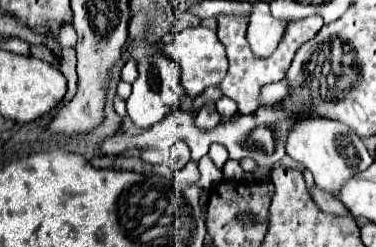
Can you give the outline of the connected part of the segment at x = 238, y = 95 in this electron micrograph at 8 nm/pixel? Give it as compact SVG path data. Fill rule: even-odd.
M218 16L216 22L218 22L218 28L216 28L218 40L222 42L222 46L226 50L226 58L230 62L228 74L218 86L222 90L222 96L228 96L238 104L238 114L252 114L254 110L264 106L260 102L262 86L284 80L286 70L290 68L290 62L292 62L294 54L298 52L298 46L302 46L302 42L308 42L310 38L314 38L314 34L324 26L322 18L318 18L318 16L310 16L306 20L290 22L284 30L284 36L282 36L278 48L268 58L260 58L260 56L252 54L248 42L246 42L246 28L248 28L248 22L250 22L248 18L244 18L244 16Z

